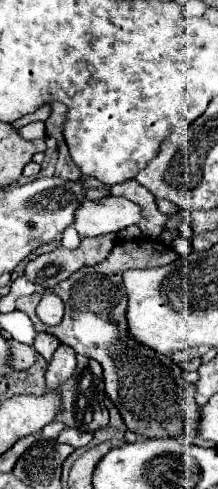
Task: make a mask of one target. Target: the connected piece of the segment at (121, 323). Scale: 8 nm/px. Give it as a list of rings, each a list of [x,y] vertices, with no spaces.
[[[136,238],[126,242],[116,242],[110,256],[96,264],[80,268],[76,274],[52,288],[66,304],[66,314],[58,326],[46,326],[36,316],[36,304],[40,294],[22,296],[16,300],[16,310],[28,314],[34,322],[36,332],[50,332],[62,344],[74,348],[76,354],[94,358],[104,368],[104,386],[106,394],[118,408],[128,430],[144,438],[176,438],[186,432],[186,422],[192,422],[192,428],[198,424],[200,408],[192,400],[192,384],[182,378],[182,368],[168,356],[156,354],[154,350],[134,342],[126,332],[126,290],[122,284],[122,272],[130,268],[156,268],[166,266],[178,258],[172,246],[162,244],[160,240]]]

